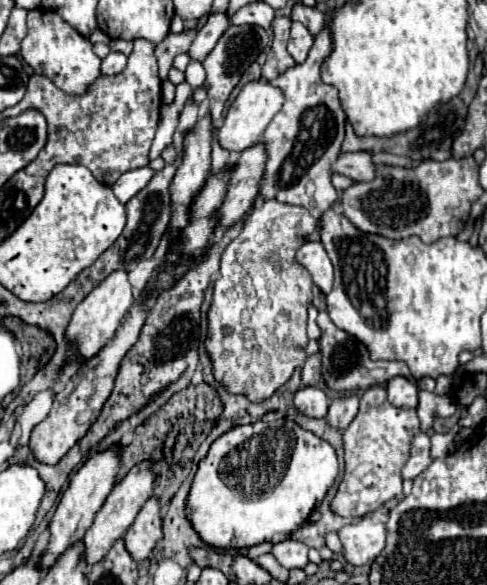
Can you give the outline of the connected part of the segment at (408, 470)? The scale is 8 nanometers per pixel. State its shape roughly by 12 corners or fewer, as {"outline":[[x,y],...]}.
{"outline":[[414,437],[414,449],[402,469],[404,479],[414,479],[432,463],[430,437]]}

